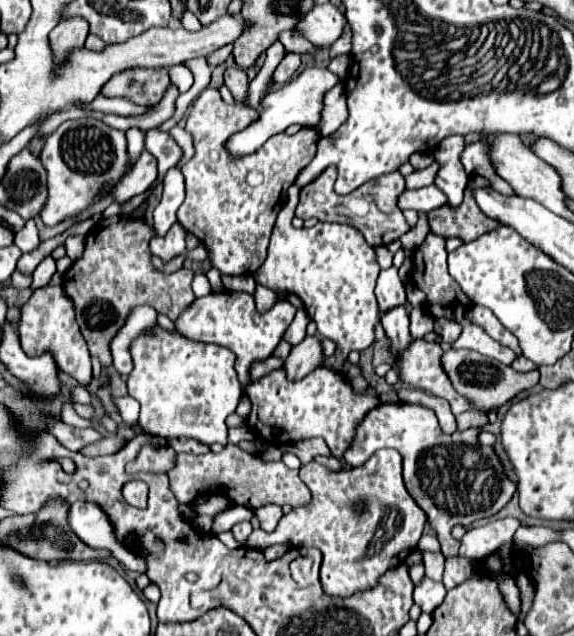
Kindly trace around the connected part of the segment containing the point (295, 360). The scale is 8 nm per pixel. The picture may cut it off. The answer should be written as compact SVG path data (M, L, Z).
M305 336L303 342L293 346L283 368L291 380L301 380L303 376L319 368L323 362L325 362L325 354L321 340L317 336Z

